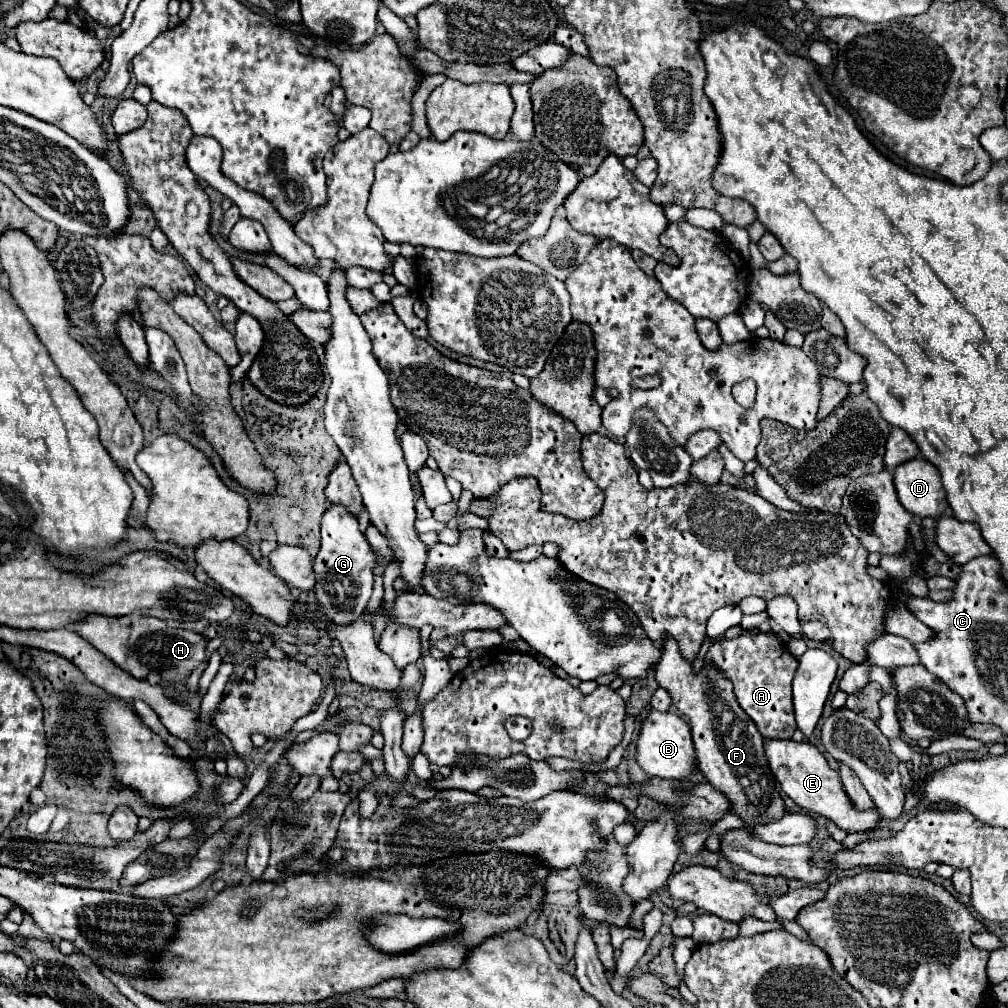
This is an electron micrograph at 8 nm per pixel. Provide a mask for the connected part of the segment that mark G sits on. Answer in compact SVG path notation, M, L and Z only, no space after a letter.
M331 504L327 508L321 520L321 550L313 562L317 576L315 592L319 604L323 612L329 616L329 620L337 624L347 624L361 616L371 598L374 586L375 557L365 536L359 532L359 524L355 524L353 520L357 518L349 514L347 508L341 508L341 504Z

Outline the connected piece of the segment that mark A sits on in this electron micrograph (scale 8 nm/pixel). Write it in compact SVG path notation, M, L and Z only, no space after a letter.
M770 629L757 636L739 636L733 640L717 640L709 648L705 660L715 664L725 676L733 682L733 692L741 704L741 708L755 722L757 730L763 738L791 738L795 732L795 712L793 712L793 696L791 682L797 672L797 658L789 652L787 644L783 644Z

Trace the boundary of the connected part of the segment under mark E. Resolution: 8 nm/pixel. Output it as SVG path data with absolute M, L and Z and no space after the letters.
M765 740L765 756L769 760L771 772L779 780L783 792L801 808L821 814L833 820L837 826L849 832L859 830L875 830L879 822L877 810L855 810L843 790L839 774L829 768L825 756L809 742L793 742L793 740Z

